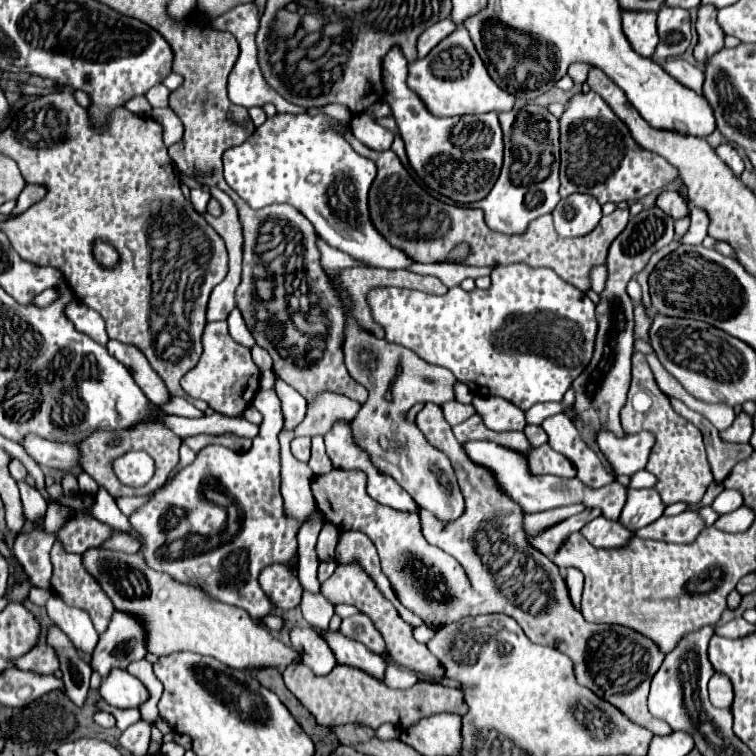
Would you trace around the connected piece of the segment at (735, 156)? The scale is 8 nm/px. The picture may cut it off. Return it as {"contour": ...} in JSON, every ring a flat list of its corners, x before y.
{"contour":[[720,144,718,148,716,148,716,154,718,154,718,158,736,174,736,176,740,176,742,174,742,170,744,170,744,162,742,162,742,158,740,158,740,154,730,146,730,144]]}

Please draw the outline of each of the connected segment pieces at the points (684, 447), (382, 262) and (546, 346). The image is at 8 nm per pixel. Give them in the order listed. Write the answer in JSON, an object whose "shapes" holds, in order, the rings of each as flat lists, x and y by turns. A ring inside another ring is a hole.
{"shapes":[[[634,350,632,356,632,384,628,390,628,400,620,410,620,420,622,420,622,428,626,434,636,434,642,430,648,430,654,434,656,442,652,446,646,470,656,474,658,478,658,494,662,496,662,500,666,504,672,502,688,502,688,504,698,504,708,488,708,484,712,482,712,472,706,460,706,452,704,452,704,442,702,442,702,434,700,430,688,422,686,418,682,418,680,414,676,414,670,406,668,396,658,388,654,374,646,362,646,356,640,354,638,350],[636,394,648,394,650,396,650,408,640,412,634,408,634,396]],[[308,112,302,114,274,114,262,126,254,130,252,136,246,138,244,144,232,146,224,152,224,178,238,196,248,202,252,208,264,208,268,204,286,202,300,210,316,228,318,236,336,250,350,254,352,258,378,268,408,268,414,260,400,248,392,246,372,224,370,210,368,210,368,190,376,178,376,164,370,158,360,156,350,142,346,140,344,132,352,132,352,120,336,120,328,114,310,116]],[[524,264,496,266,490,278,492,286,488,290,476,288,466,292,456,286,444,296,432,296,408,288,372,288,366,300,374,322,386,332,386,342,410,348,426,362,452,370,456,380,466,384,472,394,502,396,520,410,528,410,536,402,560,402,572,380,592,358,596,334,594,302,548,268,530,268]]]}

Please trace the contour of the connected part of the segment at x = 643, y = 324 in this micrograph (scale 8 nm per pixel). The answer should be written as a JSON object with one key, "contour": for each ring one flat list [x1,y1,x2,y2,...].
{"contour":[[636,306,634,308,634,316,636,316,636,338,638,340,644,340,644,342,650,342,648,340,648,330,650,330,652,320,644,314,644,308,642,306]]}

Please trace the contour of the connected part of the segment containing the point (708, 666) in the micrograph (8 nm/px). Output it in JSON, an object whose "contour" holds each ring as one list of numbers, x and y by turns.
{"contour":[[705,626,698,630,698,632,692,632,692,634,686,634,676,650,672,650,672,654,668,654,660,666,660,670,654,674,652,678,652,688,650,688,650,696,648,696,648,710,654,718,660,718,664,722,670,724,672,730,680,730,680,732,686,732,686,722,684,722,684,686,692,686,690,690,690,700,700,700,706,696,706,692,700,688,706,688,710,676,714,674,714,668,708,659,708,644,710,638,713,635,713,628]]}

